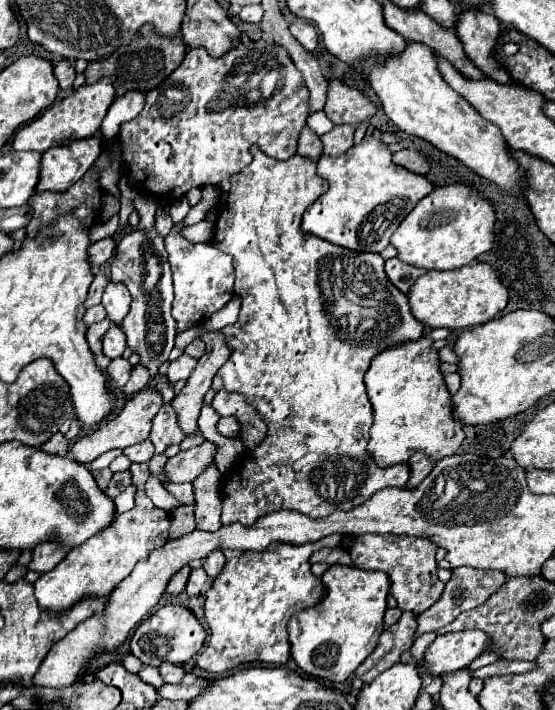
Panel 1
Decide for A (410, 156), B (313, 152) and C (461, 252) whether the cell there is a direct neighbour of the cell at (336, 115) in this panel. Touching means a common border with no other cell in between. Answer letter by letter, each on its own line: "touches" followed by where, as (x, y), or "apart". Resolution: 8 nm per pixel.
A: apart
B: apart
C: apart

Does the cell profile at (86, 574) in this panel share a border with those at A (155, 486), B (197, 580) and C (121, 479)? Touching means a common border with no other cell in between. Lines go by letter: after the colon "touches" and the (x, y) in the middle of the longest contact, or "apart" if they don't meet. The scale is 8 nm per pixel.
A: touches (151, 500)
B: apart
C: touches (131, 476)

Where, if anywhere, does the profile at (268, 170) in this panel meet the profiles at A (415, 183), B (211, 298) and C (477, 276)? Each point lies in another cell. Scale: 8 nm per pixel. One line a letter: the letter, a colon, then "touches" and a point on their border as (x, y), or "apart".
A: touches (318, 236)
B: touches (231, 263)
C: touches (413, 314)

